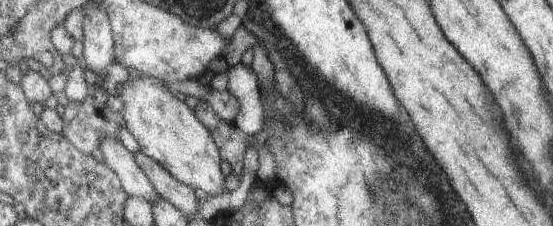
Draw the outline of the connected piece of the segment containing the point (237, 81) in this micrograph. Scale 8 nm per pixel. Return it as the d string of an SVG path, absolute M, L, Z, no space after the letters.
M241 63L228 70L226 90L238 100L238 115L233 123L243 133L254 135L264 123L263 106L257 90L256 75Z

